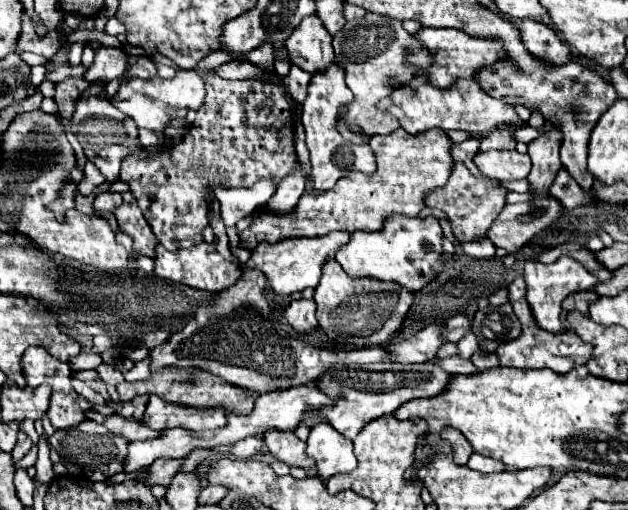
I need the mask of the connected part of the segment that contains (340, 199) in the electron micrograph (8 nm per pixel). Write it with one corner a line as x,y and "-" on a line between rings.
397,129
389,135
373,135
369,139
369,145
371,145
371,149
375,153
375,161
377,161
377,171
373,175
353,173
353,175
347,175
345,179
341,179
331,191
303,193
303,197
297,203
297,211
293,211
293,215
269,215
265,211
255,211
255,221
241,233
241,245
247,249
253,249
261,241
277,243
287,237
321,237
331,231
349,231
349,233
351,231
381,231
383,219
389,215
417,217
419,211
427,207
425,197
431,191
439,189
447,183
447,179
453,171
453,165
455,165
455,161
451,157
453,141
447,137
447,133
443,129
431,129
417,137
411,137
403,129

